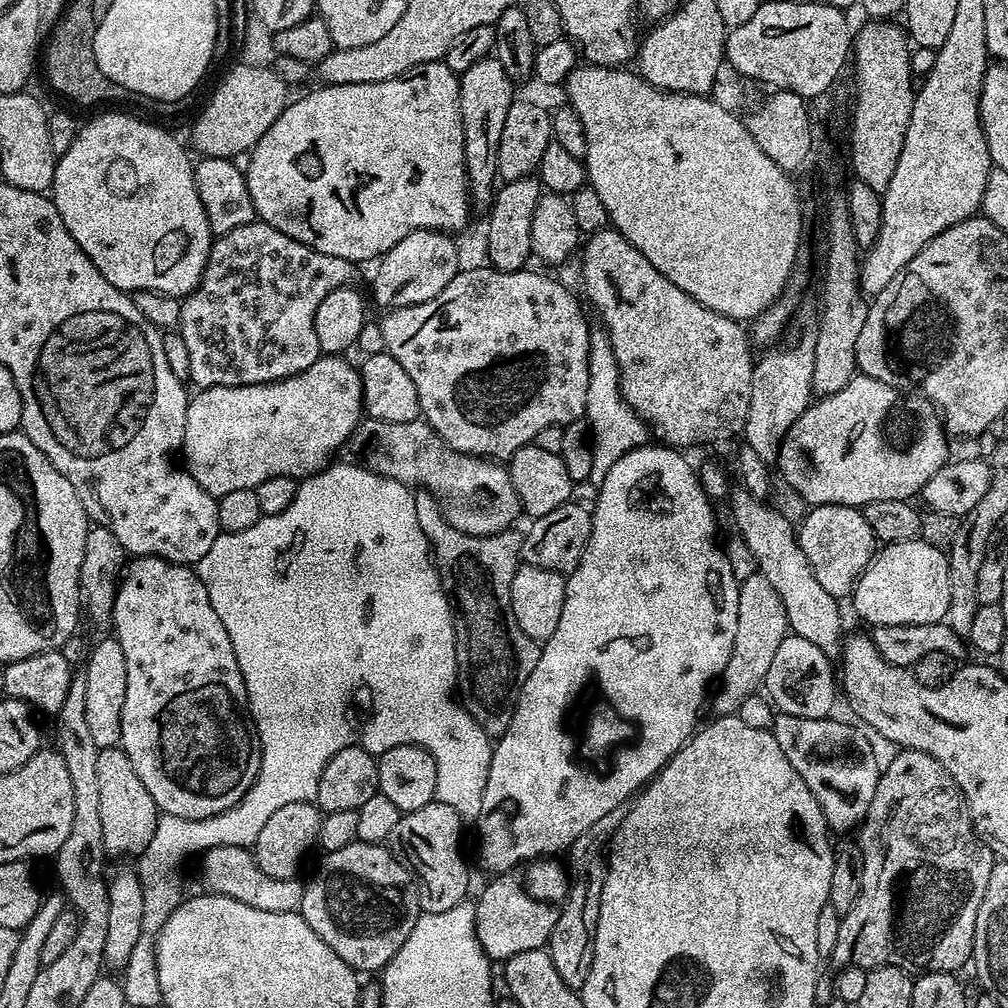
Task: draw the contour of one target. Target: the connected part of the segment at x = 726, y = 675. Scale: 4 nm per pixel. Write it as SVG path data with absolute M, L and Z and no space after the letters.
M757 574L746 578L739 581L739 586L738 630L734 634L734 650L730 650L730 658L718 677L718 687L710 696L710 708L713 708L716 716L739 713L742 702L757 695L778 646L782 646L782 642L790 635L786 606L782 606L778 590L774 590L774 586L770 586L764 576Z

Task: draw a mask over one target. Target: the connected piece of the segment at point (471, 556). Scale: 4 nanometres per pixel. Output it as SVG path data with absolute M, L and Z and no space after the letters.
M417 491L415 498L418 526L422 526L422 534L426 534L436 571L440 573L440 587L444 589L448 605L452 607L452 623L456 626L456 688L459 703L471 714L474 722L482 726L487 736L498 738L506 726L510 726L516 699L520 697L526 678L530 678L530 670L538 666L540 657L541 645L522 634L522 626L514 622L514 610L510 606L510 582L514 582L524 541L516 530L495 532L489 536L466 534L446 522L438 502L429 492Z

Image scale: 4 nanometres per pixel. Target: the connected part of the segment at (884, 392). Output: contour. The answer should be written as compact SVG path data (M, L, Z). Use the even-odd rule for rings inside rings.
M857 374L852 377L850 382L846 382L846 386L842 386L842 390L838 390L834 394L817 399L809 404L807 410L796 419L794 426L790 426L790 430L784 435L784 441L780 443L778 465L780 464L780 472L784 475L785 482L805 500L805 505L841 504L842 506L863 509L864 505L870 502L878 502L878 498L898 498L899 500L911 501L913 499L912 495L920 494L931 476L949 462L949 437L946 435L946 429L941 417L934 411L933 405L928 402L912 405L892 404L892 392L894 392L893 385L886 382L878 382L878 378Z

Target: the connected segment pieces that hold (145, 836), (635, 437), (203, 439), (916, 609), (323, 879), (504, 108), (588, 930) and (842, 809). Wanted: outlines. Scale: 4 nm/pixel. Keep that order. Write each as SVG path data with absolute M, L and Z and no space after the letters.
M102 748L97 763L99 809L102 817L102 848L112 856L132 856L144 851L145 846L154 838L158 809L150 790L142 786L142 778L134 770L123 748Z
M603 330L593 331L590 338L590 386L586 394L584 416L592 429L592 449L594 450L594 470L591 483L599 486L606 478L610 466L635 448L643 448L650 440L650 429L633 408L624 401L620 393L620 371L610 346L608 333Z
M324 354L319 360L314 362L302 374L294 374L290 378L275 380L269 384L251 384L250 386L214 386L213 388L201 388L188 401L188 413L186 414L186 434L184 435L184 447L182 449L182 464L187 472L214 497L222 497L230 494L230 490L246 490L247 488L256 488L266 478L275 476L290 476L293 478L303 478L313 476L314 473L322 471L329 467L332 455L339 453L344 447L346 438L355 430L362 419L364 412L364 387L360 381L360 374L357 365L347 364L345 357L340 354Z
M917 538L884 544L868 563L868 568L860 575L856 590L850 597L850 603L856 607L860 616L869 620L869 625L883 626L885 624L939 624L948 615L950 606L950 574L948 573L948 558L941 549L930 546L927 540Z
M357 839L350 846L342 846L342 850L327 853L323 859L316 877L304 884L299 913L310 930L314 930L314 934L318 934L318 938L322 938L342 962L349 964L358 974L379 973L409 938L422 913L416 881L384 844L367 844Z
M495 55L482 58L482 62L474 62L474 66L459 73L459 77L460 117L464 139L464 165L468 171L468 191L475 203L477 200L483 206L488 206L491 205L498 187L498 138L502 138L506 114L514 99L514 81L506 74L502 62Z
M624 806L610 810L610 814L598 818L594 826L589 826L582 834L578 834L578 838L574 838L566 853L566 864L570 869L568 894L560 906L558 922L554 922L554 930L548 939L546 951L554 962L554 970L558 970L558 975L562 977L562 982L577 990L586 982L590 974L590 962L594 958L592 939L598 926L598 906L602 902L602 886L606 886L608 869L605 849L618 826L622 826L627 813L628 808Z
M780 714L770 729L790 766L794 766L794 770L802 774L802 782L810 786L810 794L814 794L824 821L833 833L848 832L852 827L853 831L863 824L870 802L874 802L874 790L882 771L881 761L876 761L876 752L871 742L859 732L861 729L855 723L843 724L836 719Z

